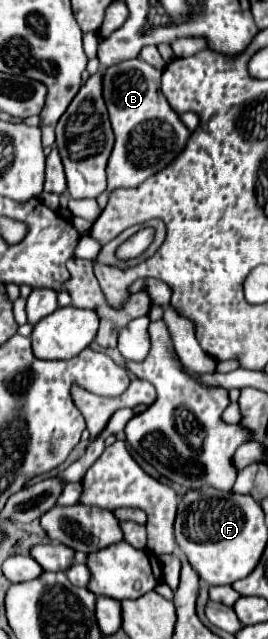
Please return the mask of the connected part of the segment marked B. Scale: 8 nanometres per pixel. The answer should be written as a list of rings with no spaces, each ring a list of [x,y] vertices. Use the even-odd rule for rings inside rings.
[[[140,57],[122,61],[110,67],[104,75],[104,99],[110,115],[110,123],[116,135],[114,151],[108,161],[108,189],[104,197],[98,197],[100,209],[104,209],[104,199],[112,189],[136,187],[150,175],[164,169],[176,155],[184,149],[190,131],[180,121],[178,113],[168,105],[160,91],[162,71],[154,69]]]

